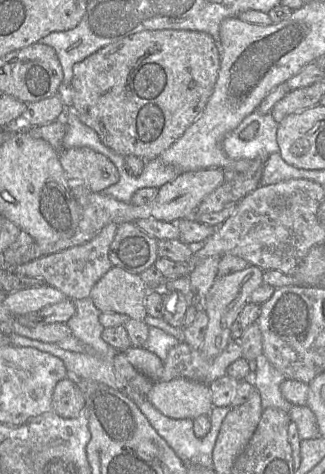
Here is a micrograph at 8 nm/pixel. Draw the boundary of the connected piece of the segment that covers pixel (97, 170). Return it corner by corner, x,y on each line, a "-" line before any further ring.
88,147
62,149
59,161
70,182
81,184
91,192
101,192
119,181
119,172
110,159

